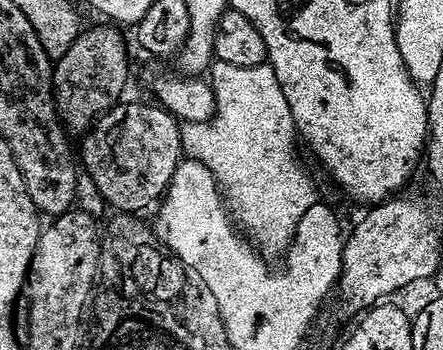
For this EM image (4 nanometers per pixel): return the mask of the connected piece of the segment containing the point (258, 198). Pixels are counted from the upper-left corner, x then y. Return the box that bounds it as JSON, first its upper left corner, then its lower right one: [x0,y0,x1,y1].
[182,58,317,249]

